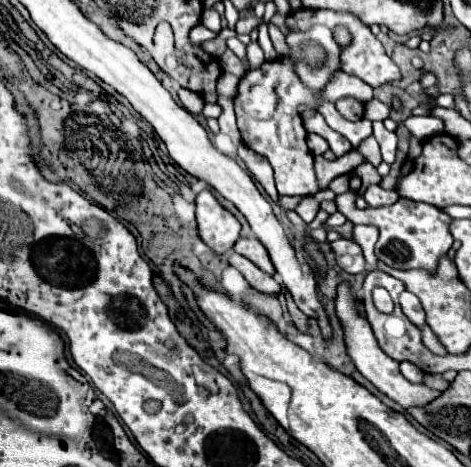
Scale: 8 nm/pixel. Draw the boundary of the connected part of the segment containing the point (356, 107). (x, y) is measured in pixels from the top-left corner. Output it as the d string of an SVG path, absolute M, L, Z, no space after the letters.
M341 98L341 100L337 100L337 102L339 102L339 104L335 104L335 106L337 106L337 110L339 110L339 114L341 114L343 118L347 118L347 120L351 120L351 122L363 118L363 104L357 102L355 98Z

